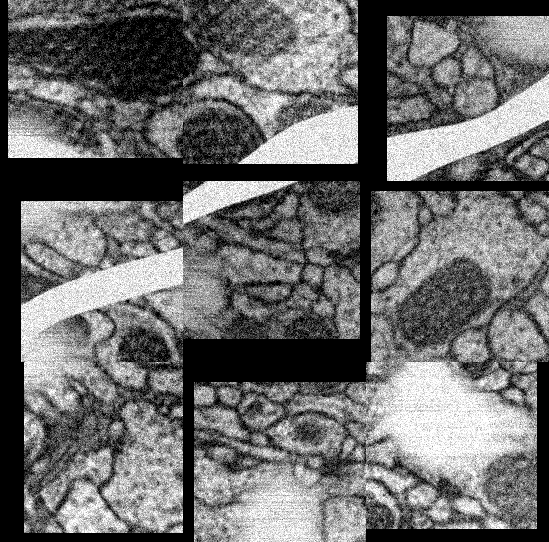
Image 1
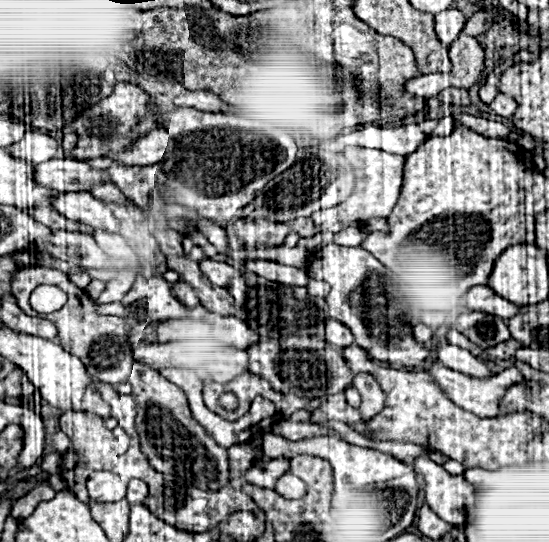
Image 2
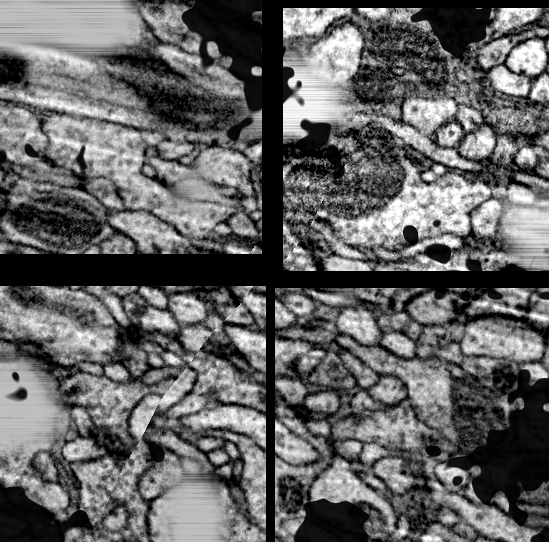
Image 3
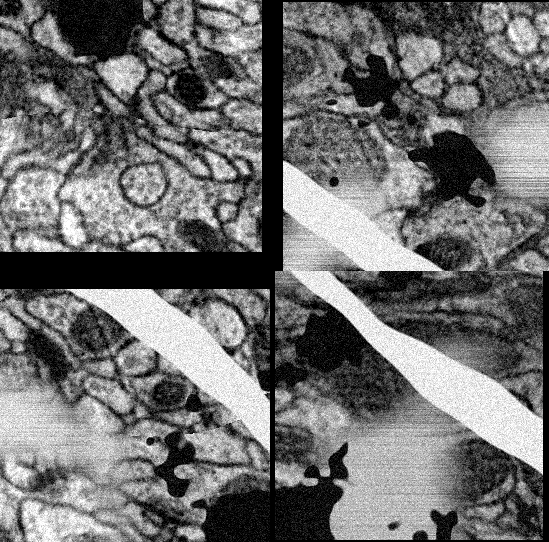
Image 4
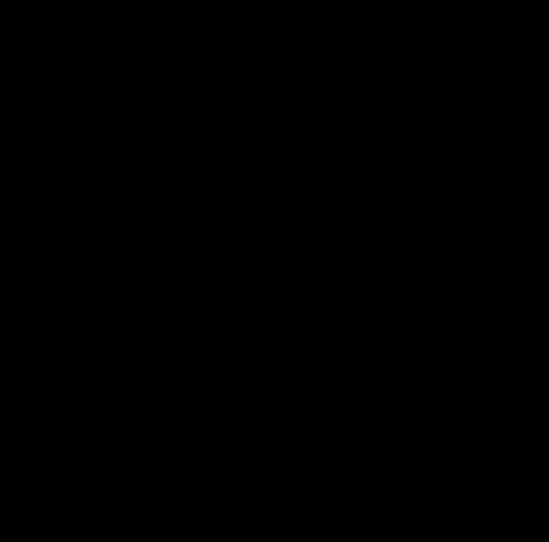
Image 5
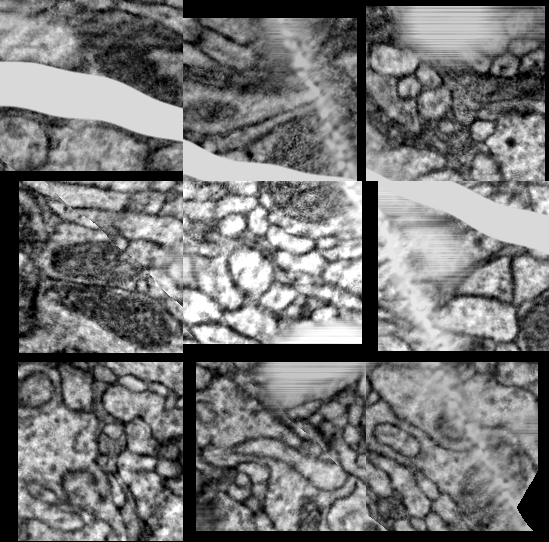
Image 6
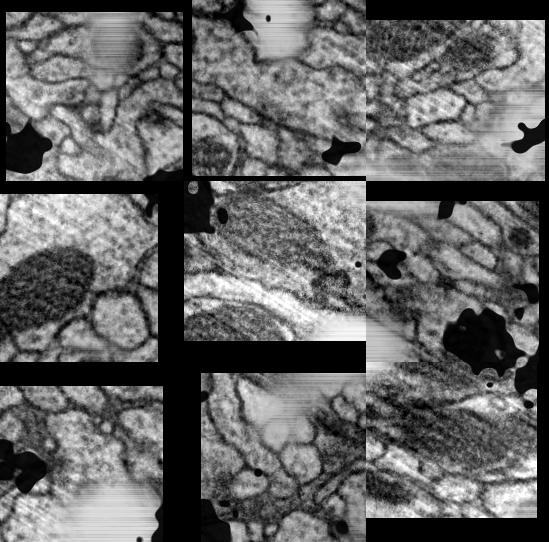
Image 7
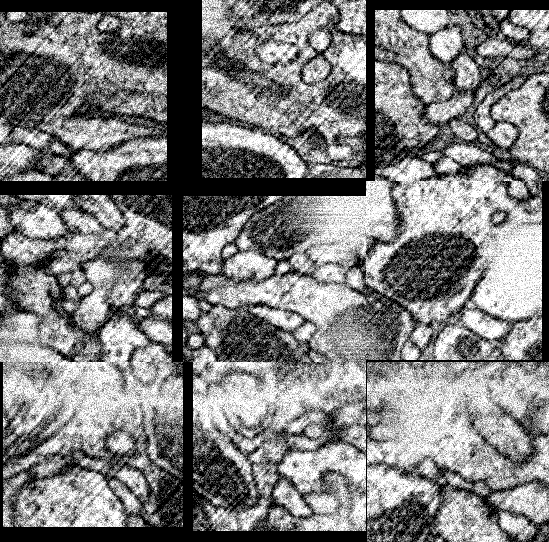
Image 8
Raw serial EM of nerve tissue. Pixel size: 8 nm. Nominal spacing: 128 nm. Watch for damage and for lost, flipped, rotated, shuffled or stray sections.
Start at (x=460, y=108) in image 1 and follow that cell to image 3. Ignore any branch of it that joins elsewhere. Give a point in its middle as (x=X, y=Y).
(x=478, y=146)

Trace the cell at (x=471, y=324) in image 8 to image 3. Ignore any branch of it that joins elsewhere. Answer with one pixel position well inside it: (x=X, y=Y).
(x=433, y=308)

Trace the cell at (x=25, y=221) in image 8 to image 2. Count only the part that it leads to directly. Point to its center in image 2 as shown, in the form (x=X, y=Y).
(x=78, y=248)

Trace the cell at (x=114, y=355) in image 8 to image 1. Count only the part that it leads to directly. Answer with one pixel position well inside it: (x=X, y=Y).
(x=183, y=320)

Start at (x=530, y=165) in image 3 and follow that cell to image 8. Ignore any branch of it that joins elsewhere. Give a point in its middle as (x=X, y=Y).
(x=504, y=135)

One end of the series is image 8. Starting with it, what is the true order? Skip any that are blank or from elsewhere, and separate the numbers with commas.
8, 2, 7, 1, 4, 6, 3

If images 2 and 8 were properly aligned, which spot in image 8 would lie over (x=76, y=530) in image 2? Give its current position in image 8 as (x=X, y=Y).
(x=91, y=491)

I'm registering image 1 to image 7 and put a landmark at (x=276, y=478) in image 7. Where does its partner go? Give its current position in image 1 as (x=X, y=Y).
(x=454, y=104)

